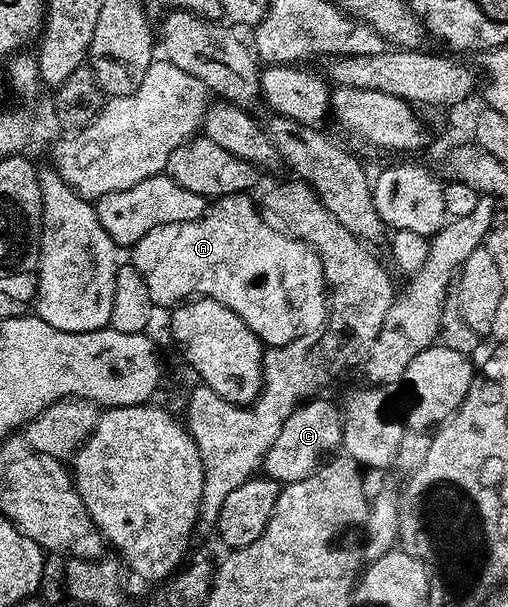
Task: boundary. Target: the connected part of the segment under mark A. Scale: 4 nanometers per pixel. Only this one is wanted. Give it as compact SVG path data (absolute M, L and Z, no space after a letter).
M237 192L232 196L220 196L208 207L201 218L190 220L189 222L173 222L172 224L149 230L149 234L145 234L145 238L141 238L130 249L131 256L129 256L129 262L139 271L141 278L145 278L145 286L149 286L149 298L156 309L174 309L176 306L184 303L185 298L216 300L225 306L229 306L229 310L233 310L238 314L245 322L245 326L249 326L249 330L253 330L255 337L263 341L264 345L270 347L285 346L286 343L292 342L299 335L303 335L307 331L313 330L315 326L321 325L327 316L329 300L325 295L322 258L305 241L288 235L287 232L276 227L274 223L271 223L272 225L266 224L263 218L265 219L264 213L260 211L256 201L250 195Z

